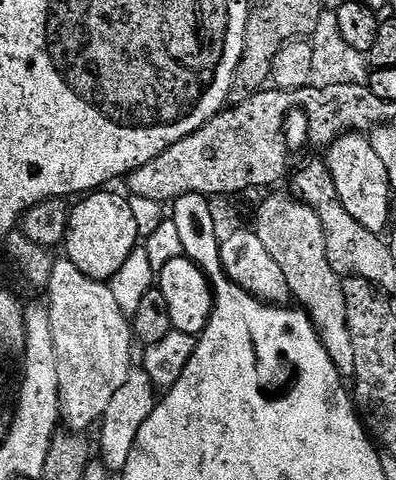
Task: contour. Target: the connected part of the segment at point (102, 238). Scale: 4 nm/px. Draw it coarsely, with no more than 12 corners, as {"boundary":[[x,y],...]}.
{"boundary":[[128,198],[74,202],[65,257],[109,282],[140,244]]}

